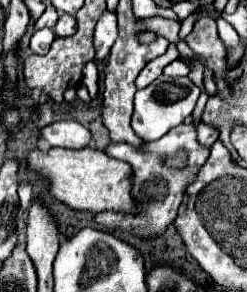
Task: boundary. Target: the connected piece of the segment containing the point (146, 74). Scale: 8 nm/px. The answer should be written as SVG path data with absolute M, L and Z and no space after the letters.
M171 43L165 54L150 61L139 73L135 80L137 89L147 87L156 80L162 73L166 65L179 58L179 52L174 43Z

